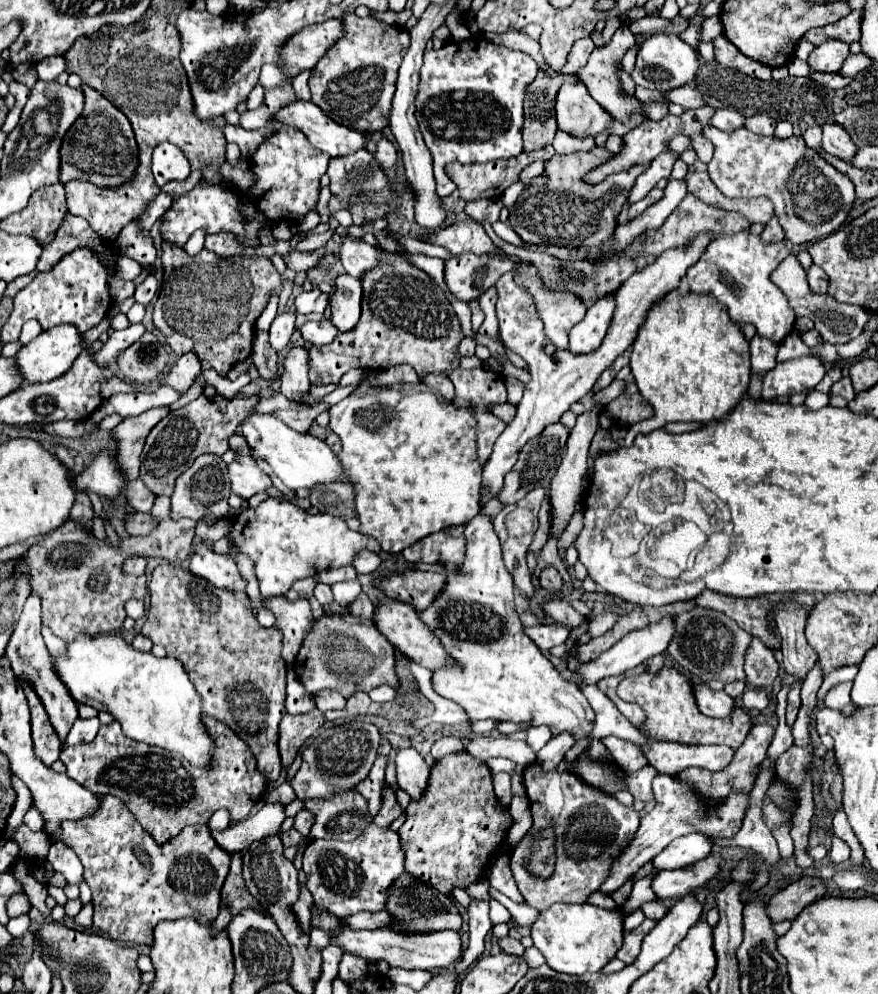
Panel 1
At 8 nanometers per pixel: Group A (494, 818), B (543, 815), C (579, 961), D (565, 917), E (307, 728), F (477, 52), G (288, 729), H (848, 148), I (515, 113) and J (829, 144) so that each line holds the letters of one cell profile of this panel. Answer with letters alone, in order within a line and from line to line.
A
B
C D
E G
F I
H J

